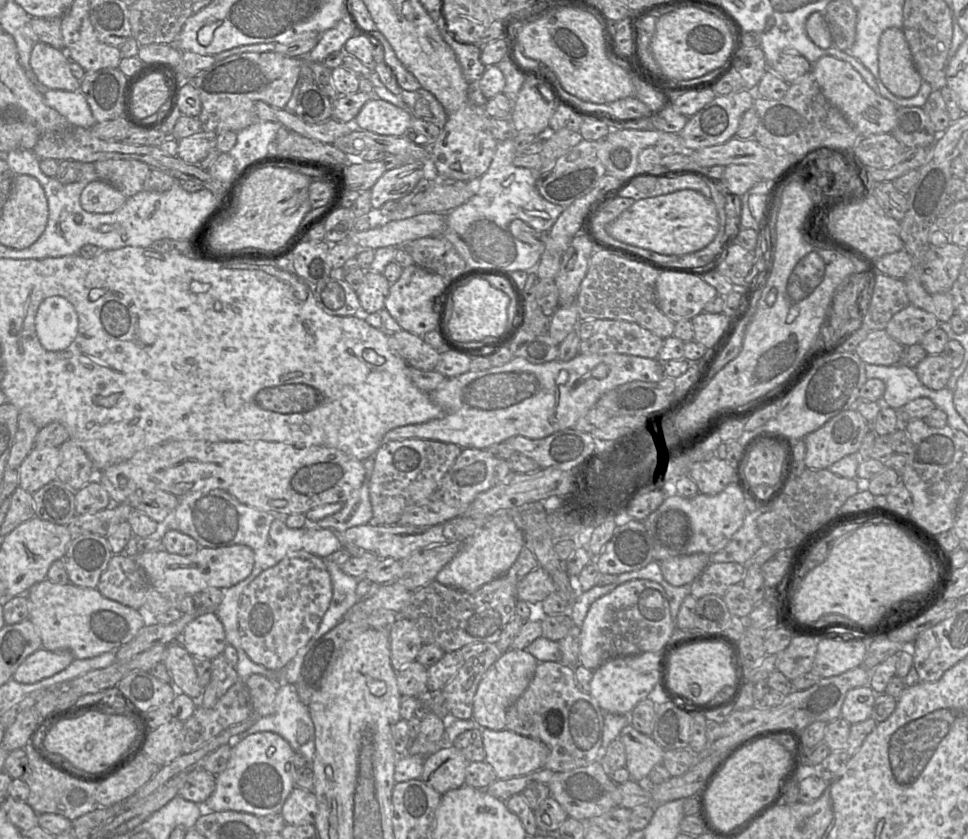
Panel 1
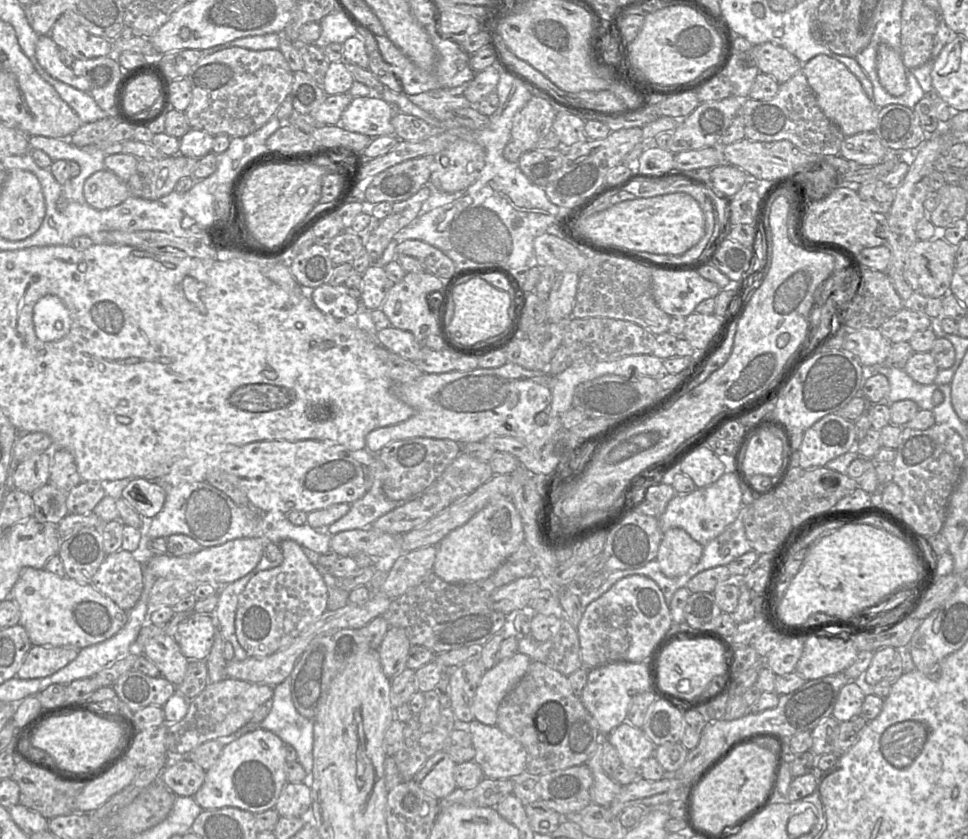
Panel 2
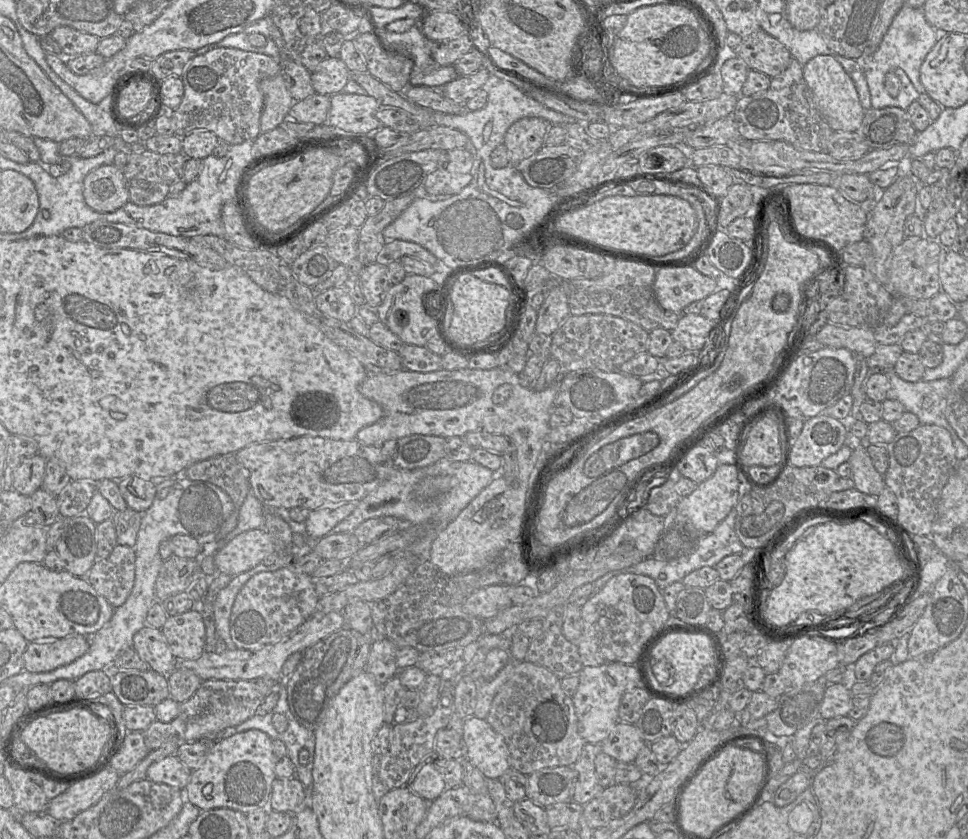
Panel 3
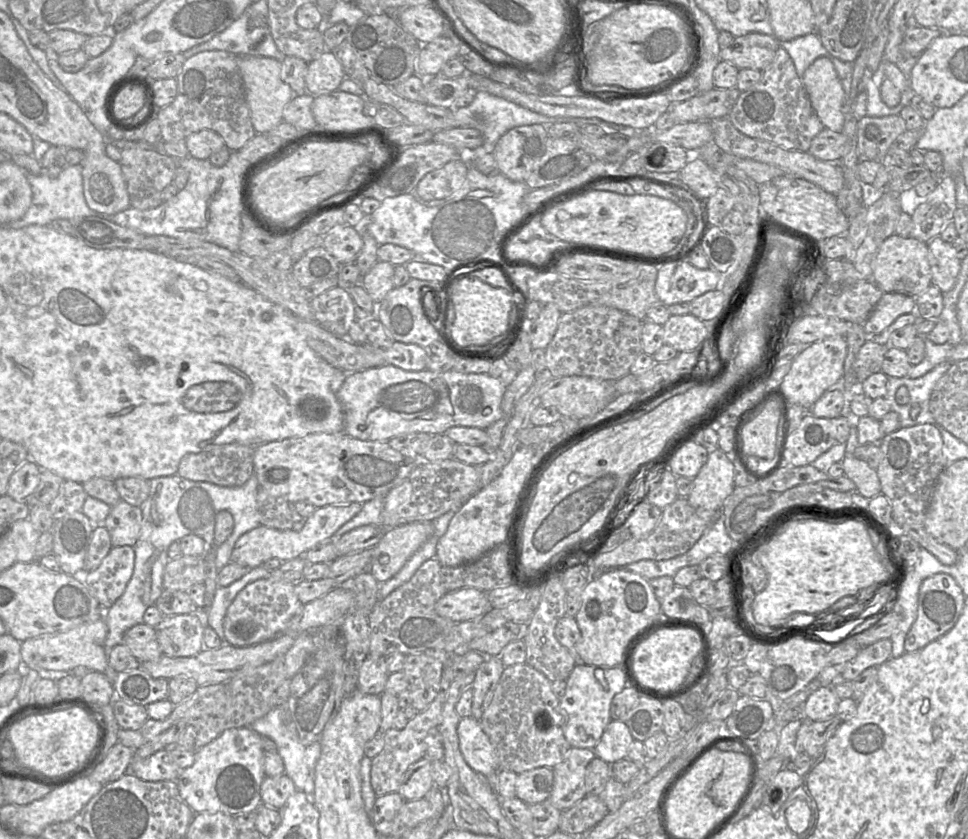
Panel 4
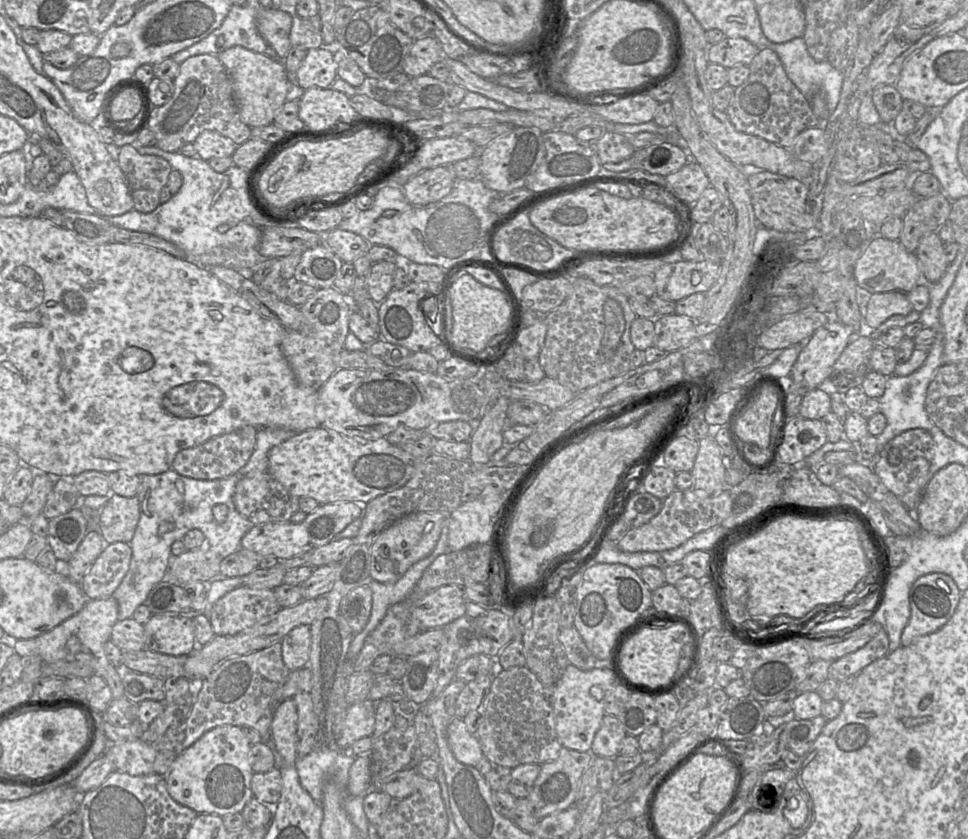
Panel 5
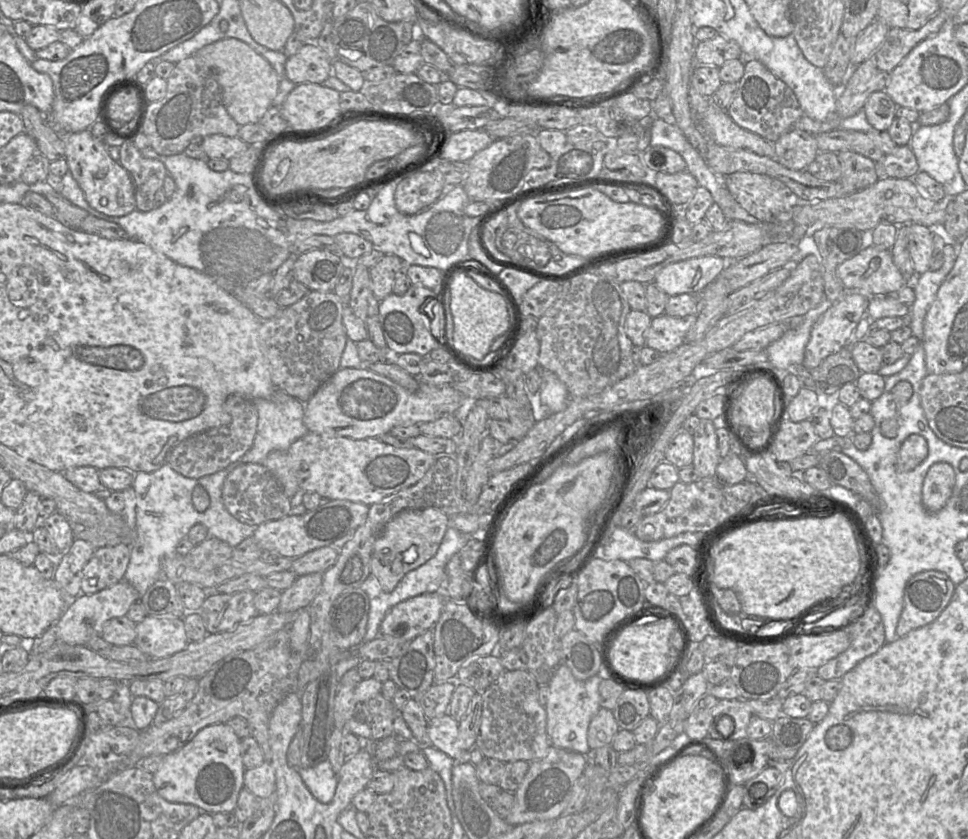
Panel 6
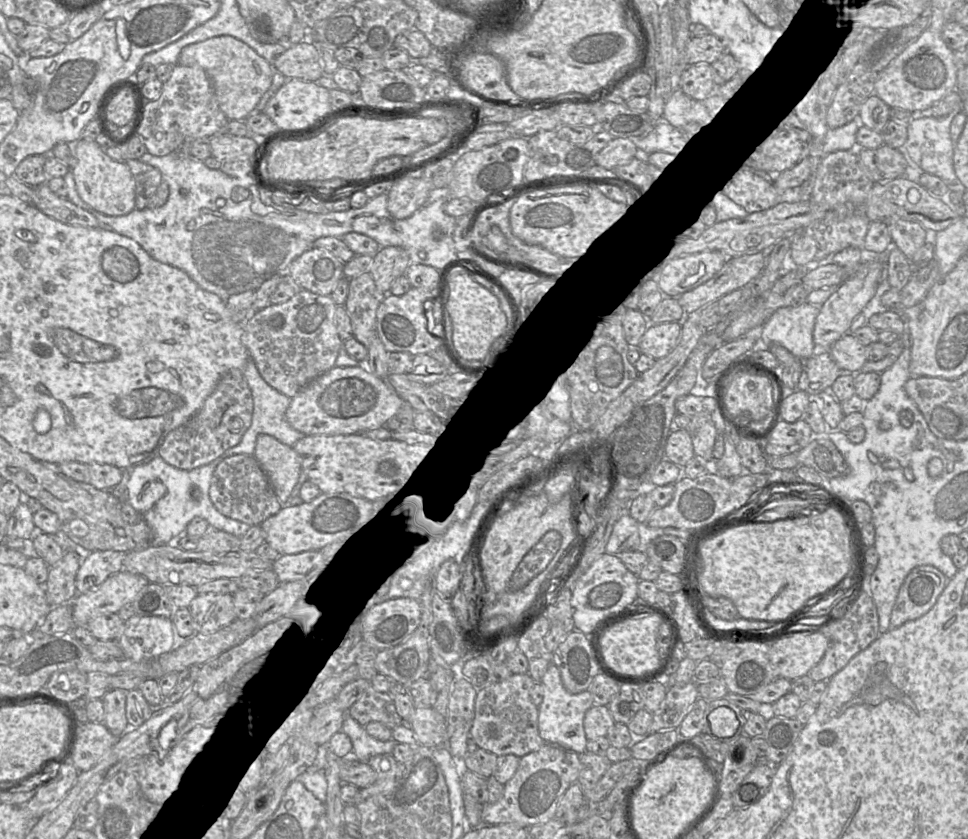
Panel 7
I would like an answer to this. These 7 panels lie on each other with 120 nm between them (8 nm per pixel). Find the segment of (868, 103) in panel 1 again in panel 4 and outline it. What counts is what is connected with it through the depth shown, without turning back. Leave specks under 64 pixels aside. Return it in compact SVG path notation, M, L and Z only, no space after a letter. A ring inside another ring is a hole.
M827 57L817 58L805 70L802 82L824 127L842 132L846 95L832 61Z

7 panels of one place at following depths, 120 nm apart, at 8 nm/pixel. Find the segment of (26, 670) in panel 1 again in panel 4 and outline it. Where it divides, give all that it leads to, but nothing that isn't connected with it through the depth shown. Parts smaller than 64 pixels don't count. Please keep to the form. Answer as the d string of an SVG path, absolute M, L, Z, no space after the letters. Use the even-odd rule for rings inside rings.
M103 618L86 623L65 632L53 633L30 638L21 643L22 666L36 671L71 671L83 666L90 671L104 674L111 681L117 672L108 664L108 657L104 648L108 628Z

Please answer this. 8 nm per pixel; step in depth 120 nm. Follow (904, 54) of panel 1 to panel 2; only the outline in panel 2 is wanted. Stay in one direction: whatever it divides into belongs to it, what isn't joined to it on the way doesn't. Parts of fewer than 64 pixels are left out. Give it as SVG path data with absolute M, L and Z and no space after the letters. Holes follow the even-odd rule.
M885 43L877 49L877 74L883 88L892 96L902 96L907 90L907 68L901 53Z

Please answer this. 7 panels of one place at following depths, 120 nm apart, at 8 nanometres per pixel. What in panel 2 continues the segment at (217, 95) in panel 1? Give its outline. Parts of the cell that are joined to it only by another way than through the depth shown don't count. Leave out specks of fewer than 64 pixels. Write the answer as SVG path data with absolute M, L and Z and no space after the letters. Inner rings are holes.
M231 47L200 59L190 69L187 78L192 99L184 111L191 129L205 130L212 135L227 134L231 138L245 137L265 125L290 94L294 73L279 49L253 51Z

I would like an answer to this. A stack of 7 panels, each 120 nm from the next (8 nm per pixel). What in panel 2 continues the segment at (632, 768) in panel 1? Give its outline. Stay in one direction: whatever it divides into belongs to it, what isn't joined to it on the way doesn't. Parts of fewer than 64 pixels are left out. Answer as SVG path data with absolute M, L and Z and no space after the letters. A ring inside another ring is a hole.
M626 721L607 735L607 741L615 747L624 766L637 770L656 748L641 728Z

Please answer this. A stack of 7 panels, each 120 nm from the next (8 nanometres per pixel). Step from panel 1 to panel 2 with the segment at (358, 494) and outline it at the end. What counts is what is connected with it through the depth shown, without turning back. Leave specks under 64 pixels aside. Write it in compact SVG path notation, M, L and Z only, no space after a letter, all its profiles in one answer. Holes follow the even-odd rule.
M377 456L377 461L372 466L370 488L361 498L350 504L349 511L343 517L328 526L329 535L332 536L346 530L371 527L375 520L405 503L386 497L383 491L385 477L385 467Z

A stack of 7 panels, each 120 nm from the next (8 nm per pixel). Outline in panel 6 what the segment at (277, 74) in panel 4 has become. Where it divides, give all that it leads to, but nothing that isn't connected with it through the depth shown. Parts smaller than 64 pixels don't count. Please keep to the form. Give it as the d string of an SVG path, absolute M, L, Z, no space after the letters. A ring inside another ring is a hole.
M225 38L195 52L215 73L224 107L239 125L257 124L272 106L278 93L279 77L271 64L245 42Z

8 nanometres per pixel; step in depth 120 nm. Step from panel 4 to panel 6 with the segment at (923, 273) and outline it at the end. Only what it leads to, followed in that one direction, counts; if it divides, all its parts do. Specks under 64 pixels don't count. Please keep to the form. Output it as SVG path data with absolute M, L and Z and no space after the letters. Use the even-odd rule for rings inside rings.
M869 245L858 254L842 262L836 270L847 291L856 291L866 297L895 295L908 281L904 278L893 262L890 249Z

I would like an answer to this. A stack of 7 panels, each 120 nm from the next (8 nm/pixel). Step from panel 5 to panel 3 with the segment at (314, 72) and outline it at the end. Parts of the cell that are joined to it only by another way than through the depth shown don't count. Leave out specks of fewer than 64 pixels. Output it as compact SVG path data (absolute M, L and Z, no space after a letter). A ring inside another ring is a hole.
M328 57L311 73L311 83L315 93L332 96L342 92L350 80L350 71L338 58Z

